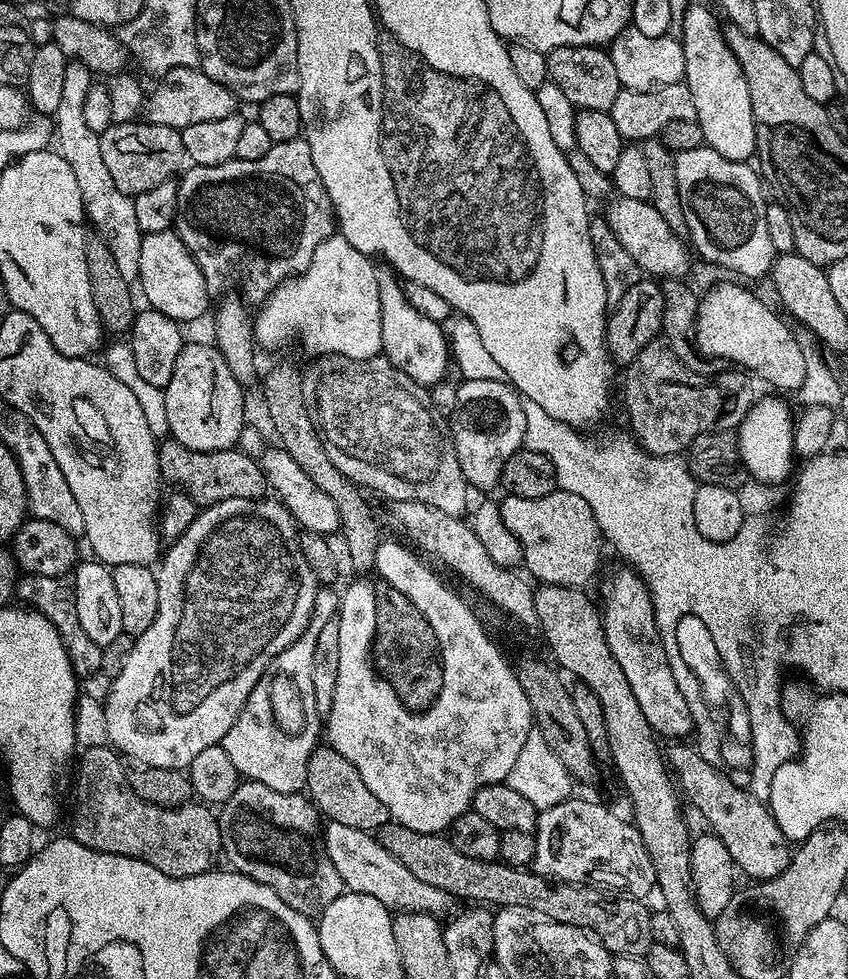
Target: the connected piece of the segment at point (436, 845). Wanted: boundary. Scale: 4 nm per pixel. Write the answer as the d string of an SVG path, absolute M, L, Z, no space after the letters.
M395 822L383 824L378 830L378 839L381 846L402 862L416 879L448 892L452 898L458 896L468 900L464 902L475 902L480 906L522 906L538 910L549 920L587 930L616 956L643 957L653 945L650 932L652 912L631 895L609 894L587 884L553 882L534 871L521 870L496 860L475 860L458 851L447 835L410 830Z

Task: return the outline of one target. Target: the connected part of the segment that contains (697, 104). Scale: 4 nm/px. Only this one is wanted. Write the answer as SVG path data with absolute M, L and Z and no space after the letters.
M696 2L689 3L684 11L684 33L678 36L684 45L686 58L683 83L688 85L690 94L694 94L695 119L698 126L702 126L704 144L722 154L722 158L748 162L757 155L756 123L754 110L750 106L750 89L746 87L746 78L742 74L742 66L738 66L738 58L734 58L726 42L721 17L717 16L706 5Z

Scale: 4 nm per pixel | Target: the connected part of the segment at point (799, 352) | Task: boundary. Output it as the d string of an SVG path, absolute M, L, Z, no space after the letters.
M720 282L714 285L699 299L699 310L696 314L695 344L697 350L709 359L721 359L725 362L736 363L745 371L755 374L768 381L780 390L799 391L806 376L808 365L807 351L802 350L801 344L794 339L789 326L780 320L777 314L770 310L754 293L734 282Z

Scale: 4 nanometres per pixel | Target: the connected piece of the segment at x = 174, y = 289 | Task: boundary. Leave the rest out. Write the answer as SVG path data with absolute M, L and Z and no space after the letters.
M175 231L149 232L141 239L138 283L140 292L144 295L143 303L171 320L196 320L208 308L210 293L204 284L200 267Z

